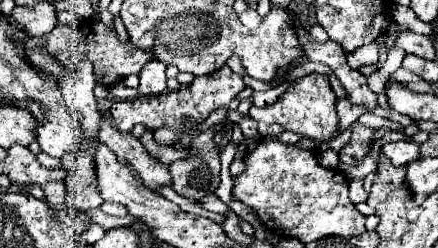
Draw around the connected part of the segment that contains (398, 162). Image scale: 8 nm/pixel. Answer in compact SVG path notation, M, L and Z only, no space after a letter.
M400 141L400 143L386 143L382 147L382 155L392 159L394 167L402 167L414 159L420 157L420 145L418 143L408 143L408 141Z

